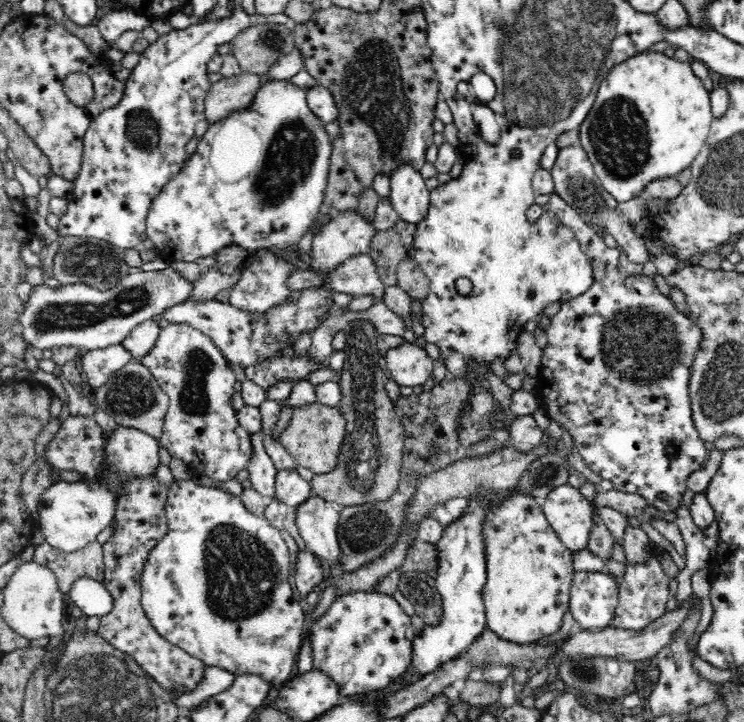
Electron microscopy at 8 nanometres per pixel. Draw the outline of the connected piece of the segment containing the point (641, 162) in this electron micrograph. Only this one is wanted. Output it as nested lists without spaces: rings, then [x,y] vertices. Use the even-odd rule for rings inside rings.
[[[646,50],[611,68],[611,71],[608,72],[602,84],[600,84],[591,111],[584,119],[584,122],[579,126],[580,144],[588,154],[588,159],[593,165],[593,170],[596,176],[598,176],[602,187],[618,203],[629,202],[630,200],[634,200],[634,198],[640,197],[648,184],[651,184],[653,181],[669,178],[670,176],[676,177],[686,168],[690,168],[696,156],[699,156],[699,153],[704,150],[703,145],[708,138],[711,122],[715,117],[712,115],[712,111],[710,111],[710,92],[704,87],[702,79],[692,71],[691,63],[692,59],[680,61],[674,56],[669,57],[665,52]]]

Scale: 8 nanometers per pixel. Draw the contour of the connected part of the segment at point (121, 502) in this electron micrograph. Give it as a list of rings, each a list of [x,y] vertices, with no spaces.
[[[152,475],[124,483],[117,496],[116,514],[111,522],[115,533],[103,544],[105,569],[102,583],[113,596],[113,607],[101,617],[98,634],[112,647],[132,656],[160,686],[167,690],[185,686],[185,690],[190,692],[203,680],[205,665],[160,636],[141,605],[141,572],[150,551],[169,530],[165,513],[167,494],[168,488]]]

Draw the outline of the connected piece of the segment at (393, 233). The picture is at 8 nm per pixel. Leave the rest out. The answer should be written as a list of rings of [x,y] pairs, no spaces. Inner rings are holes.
[[[398,220],[398,224],[394,226],[394,230],[388,230],[388,232],[377,232],[372,238],[370,244],[369,254],[376,263],[379,278],[382,282],[388,286],[396,286],[397,266],[406,259],[406,252],[413,246],[414,236],[417,230],[417,226],[408,224],[404,220]]]

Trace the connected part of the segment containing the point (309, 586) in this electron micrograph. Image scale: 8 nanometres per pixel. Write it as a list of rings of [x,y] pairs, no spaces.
[[[309,551],[297,552],[296,570],[294,574],[296,590],[303,600],[308,592],[312,592],[324,580],[323,561]]]

